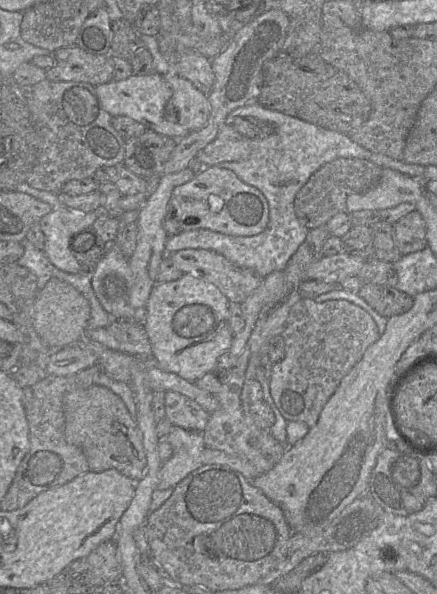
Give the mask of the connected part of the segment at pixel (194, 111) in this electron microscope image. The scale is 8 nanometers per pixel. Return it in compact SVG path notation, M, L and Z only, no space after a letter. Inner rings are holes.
M173 71L163 77L172 89L172 97L166 105L166 113L176 116L177 123L185 127L188 134L203 128L210 116L208 95Z

